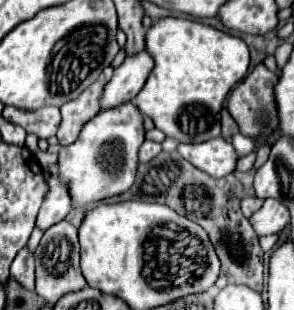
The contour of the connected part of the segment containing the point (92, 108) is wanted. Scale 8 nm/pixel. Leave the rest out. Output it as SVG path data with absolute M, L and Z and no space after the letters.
M106 67L104 73L86 91L82 91L82 95L78 95L74 101L60 107L60 111L62 111L60 145L62 147L74 143L80 129L84 127L84 123L88 123L100 111L98 99L102 95L104 85L110 81L110 77L112 77L112 67Z

